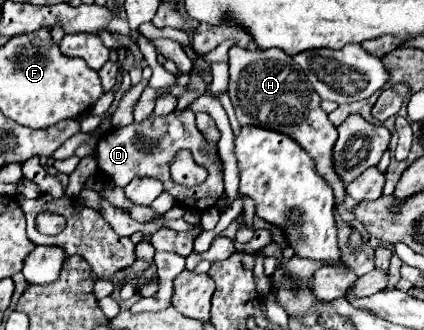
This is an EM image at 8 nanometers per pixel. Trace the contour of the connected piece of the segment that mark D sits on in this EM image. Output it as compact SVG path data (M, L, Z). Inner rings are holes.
M190 109L184 111L172 111L164 117L150 115L142 123L130 123L120 129L110 129L100 141L98 141L98 171L102 177L112 179L116 187L126 187L136 177L154 177L164 183L164 189L186 209L206 211L212 205L218 203L220 195L224 193L224 181L222 181L222 161L218 155L218 145L210 143L196 127L194 113ZM188 149L192 151L196 163L202 163L208 169L208 179L202 185L196 187L184 187L172 181L168 163L172 157L180 151Z

